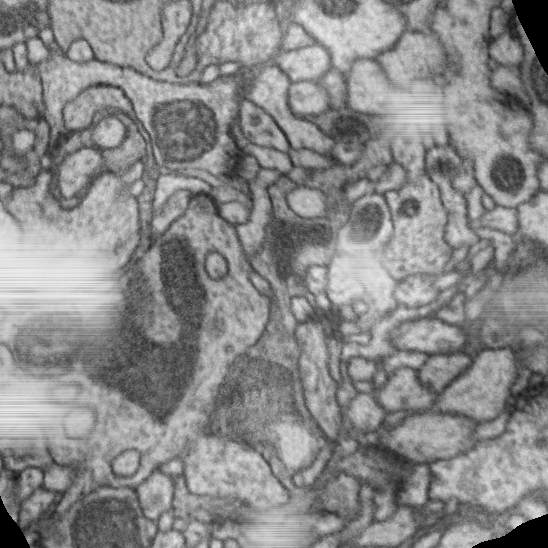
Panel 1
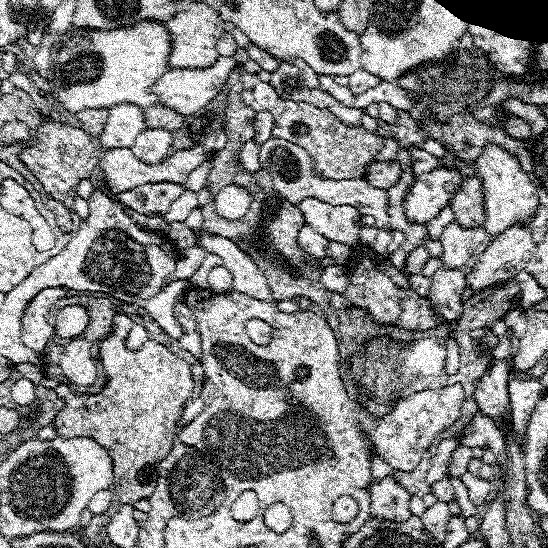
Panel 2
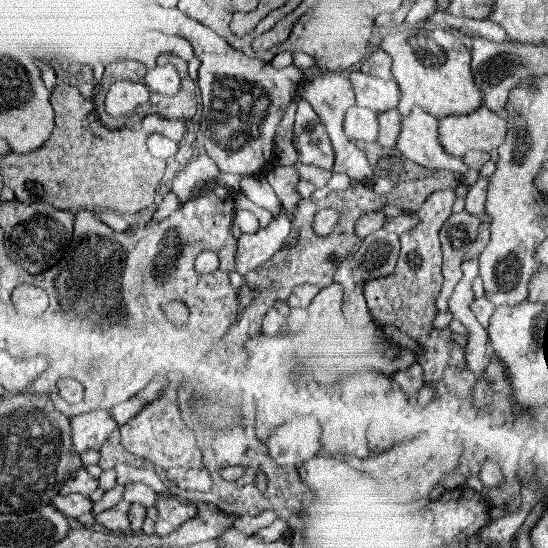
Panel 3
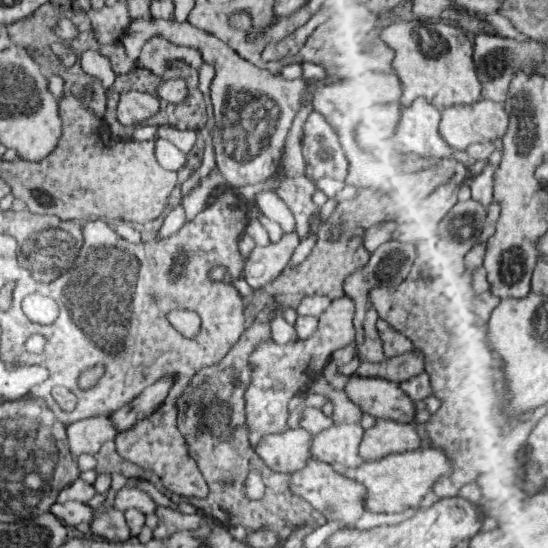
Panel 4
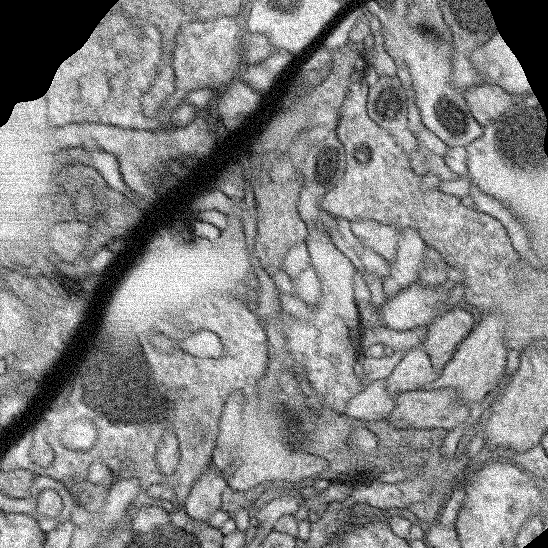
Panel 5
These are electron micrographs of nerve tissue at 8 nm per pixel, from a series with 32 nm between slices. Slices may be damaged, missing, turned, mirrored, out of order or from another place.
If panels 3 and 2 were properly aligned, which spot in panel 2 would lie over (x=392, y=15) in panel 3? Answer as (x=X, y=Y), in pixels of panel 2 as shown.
(x=38, y=99)

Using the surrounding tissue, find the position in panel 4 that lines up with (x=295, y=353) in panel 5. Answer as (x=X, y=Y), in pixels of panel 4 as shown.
(x=249, y=363)

